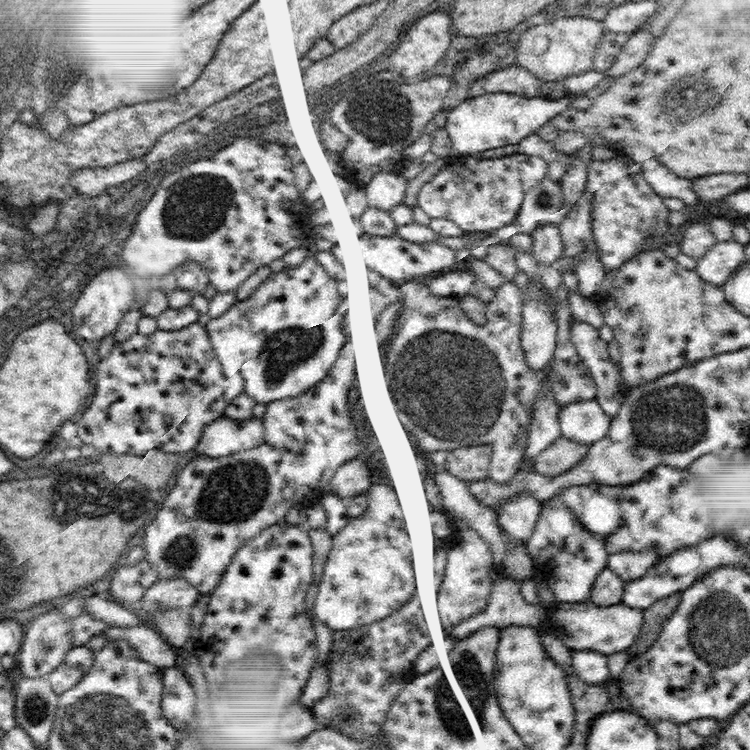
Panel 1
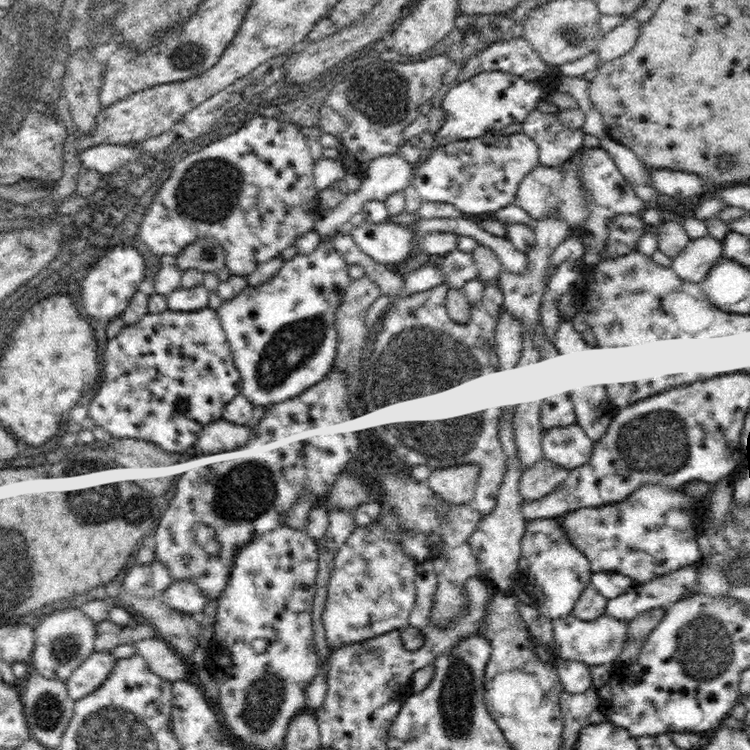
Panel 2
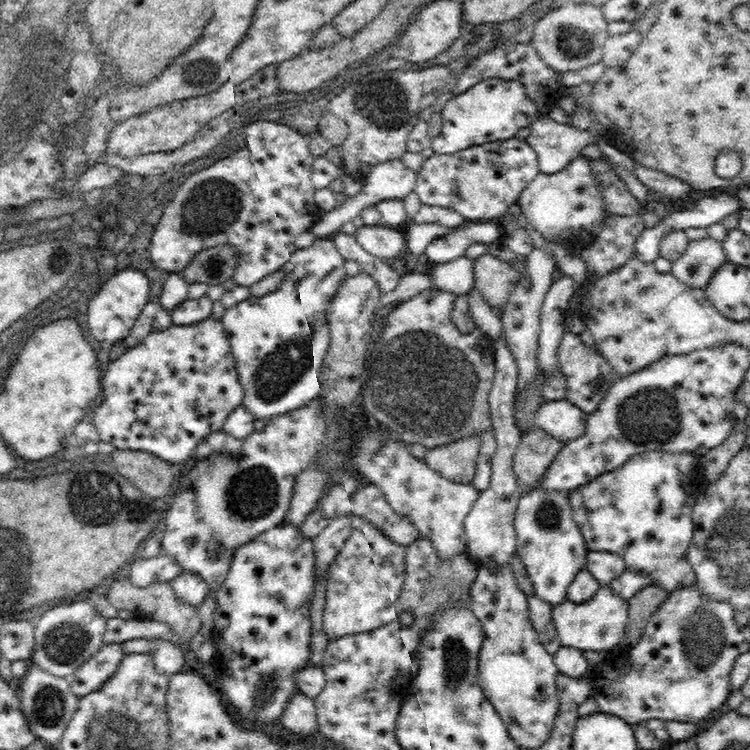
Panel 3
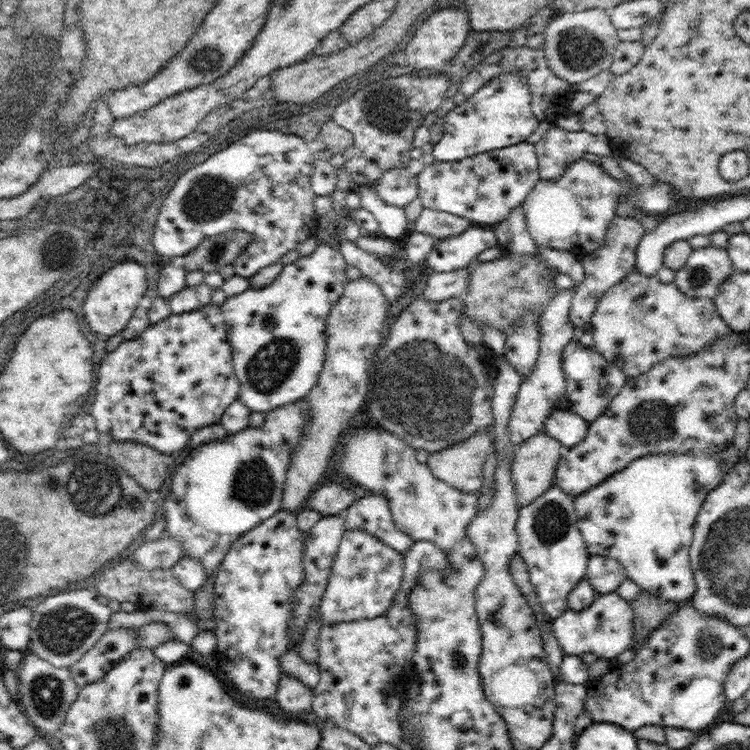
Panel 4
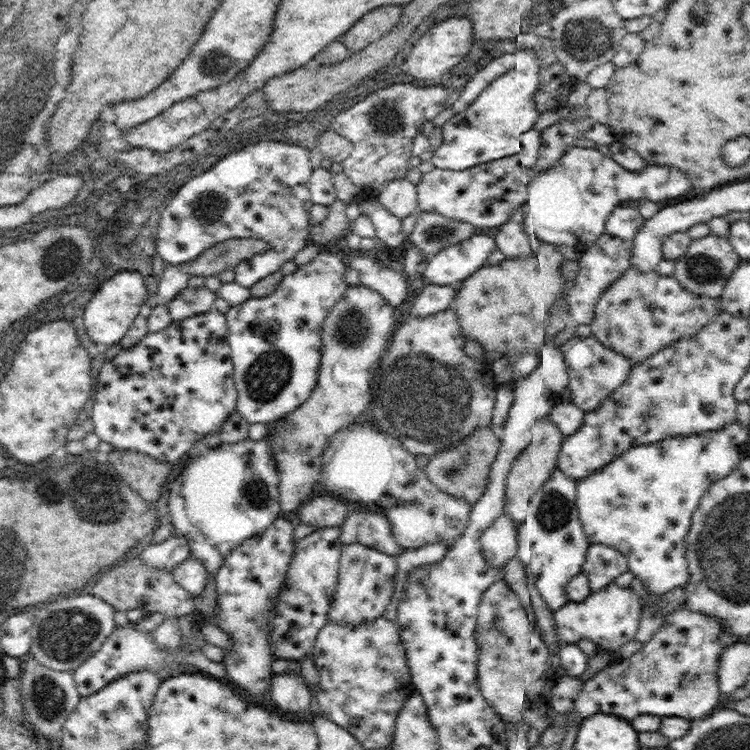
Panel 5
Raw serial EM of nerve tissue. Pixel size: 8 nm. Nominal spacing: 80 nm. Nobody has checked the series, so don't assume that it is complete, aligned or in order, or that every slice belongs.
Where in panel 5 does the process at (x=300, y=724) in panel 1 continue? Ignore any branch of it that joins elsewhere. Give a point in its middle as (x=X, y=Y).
(x=289, y=691)

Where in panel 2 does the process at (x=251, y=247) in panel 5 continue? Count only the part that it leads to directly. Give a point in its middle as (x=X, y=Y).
(x=205, y=254)

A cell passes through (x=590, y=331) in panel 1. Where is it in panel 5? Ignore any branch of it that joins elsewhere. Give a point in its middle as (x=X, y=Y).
(x=595, y=372)

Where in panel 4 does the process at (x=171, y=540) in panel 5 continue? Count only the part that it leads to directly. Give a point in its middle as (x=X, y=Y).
(x=164, y=553)

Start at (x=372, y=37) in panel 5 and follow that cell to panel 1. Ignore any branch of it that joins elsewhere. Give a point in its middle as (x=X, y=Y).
(x=349, y=28)

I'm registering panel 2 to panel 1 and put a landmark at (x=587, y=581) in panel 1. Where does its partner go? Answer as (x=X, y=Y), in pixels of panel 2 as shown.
(x=573, y=598)

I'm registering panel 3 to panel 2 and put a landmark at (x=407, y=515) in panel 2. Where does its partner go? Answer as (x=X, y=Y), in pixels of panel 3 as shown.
(x=403, y=497)

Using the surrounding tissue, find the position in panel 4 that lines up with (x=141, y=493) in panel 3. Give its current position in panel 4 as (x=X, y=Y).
(x=139, y=485)

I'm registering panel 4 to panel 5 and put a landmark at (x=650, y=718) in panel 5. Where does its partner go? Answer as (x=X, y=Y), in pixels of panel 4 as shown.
(x=650, y=727)

